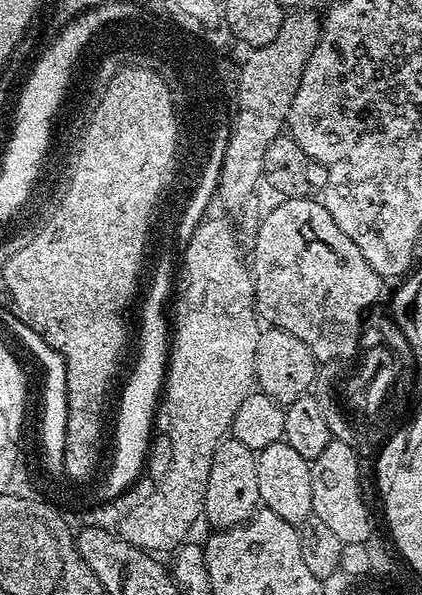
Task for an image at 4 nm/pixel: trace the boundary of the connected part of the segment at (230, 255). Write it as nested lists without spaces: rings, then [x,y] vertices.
[[[213,217],[203,219],[200,226],[192,233],[186,250],[182,252],[180,267],[181,270],[186,270],[186,288],[183,289],[182,296],[178,299],[178,308],[174,311],[175,323],[174,327],[172,326],[170,357],[164,384],[164,395],[168,399],[168,402],[166,402],[167,415],[172,417],[168,420],[168,426],[170,427],[170,435],[173,436],[174,442],[174,465],[171,467],[170,473],[166,475],[161,490],[158,490],[157,494],[153,495],[150,502],[130,509],[131,517],[130,519],[126,519],[125,532],[122,534],[122,538],[129,541],[132,545],[136,545],[142,551],[151,553],[166,551],[169,547],[171,549],[177,548],[189,536],[186,534],[193,529],[194,522],[197,519],[201,520],[203,518],[204,508],[206,506],[206,490],[208,489],[208,473],[212,469],[212,457],[216,453],[216,445],[230,435],[230,426],[236,417],[236,409],[240,409],[240,401],[244,401],[244,397],[248,397],[256,387],[254,370],[256,369],[256,341],[260,334],[260,326],[258,327],[258,323],[260,324],[260,316],[256,310],[254,301],[254,276],[251,268],[248,266],[247,260],[245,263],[242,260],[241,253],[238,252],[238,239],[234,236],[233,229],[222,219],[213,219]]]

